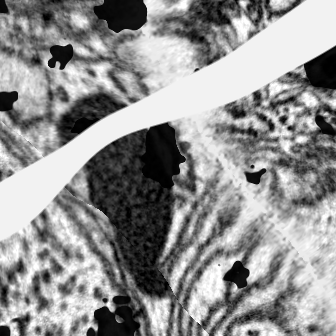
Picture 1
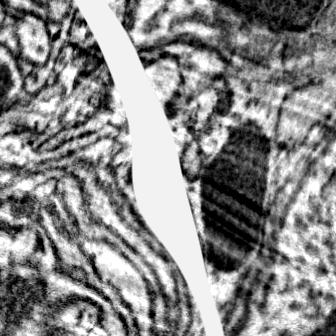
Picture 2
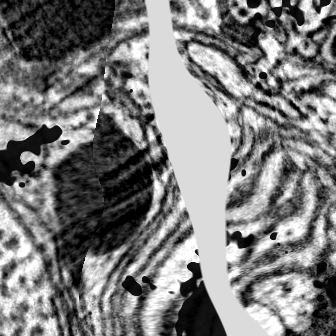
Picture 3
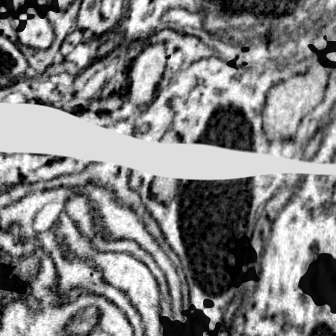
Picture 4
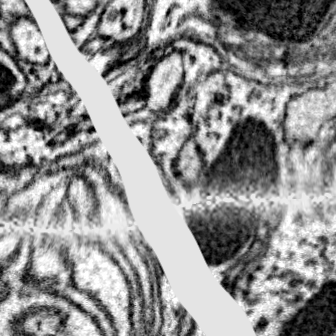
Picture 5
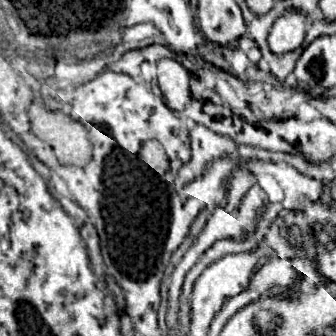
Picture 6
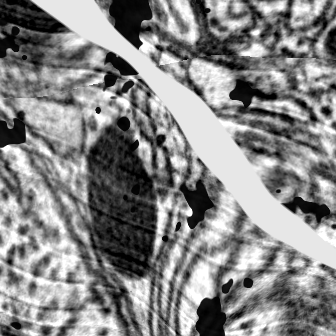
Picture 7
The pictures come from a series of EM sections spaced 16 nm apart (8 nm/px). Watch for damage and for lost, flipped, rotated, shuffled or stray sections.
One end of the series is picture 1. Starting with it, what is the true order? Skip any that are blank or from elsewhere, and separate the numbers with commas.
1, 7, 3, 2, 5, 4, 6

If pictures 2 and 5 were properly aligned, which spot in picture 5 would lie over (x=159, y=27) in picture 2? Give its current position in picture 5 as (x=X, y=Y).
(x=171, y=22)

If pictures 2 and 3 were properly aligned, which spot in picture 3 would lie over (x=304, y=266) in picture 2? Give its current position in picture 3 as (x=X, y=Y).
(x=22, y=288)

